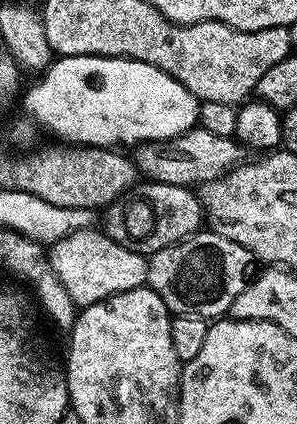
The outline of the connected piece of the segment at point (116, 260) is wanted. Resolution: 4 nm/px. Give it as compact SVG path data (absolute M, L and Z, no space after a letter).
M98 228L72 232L64 236L64 240L49 247L48 253L56 276L64 288L68 288L68 294L78 308L91 306L111 298L113 294L146 285L147 255L137 254L116 244L116 240Z

